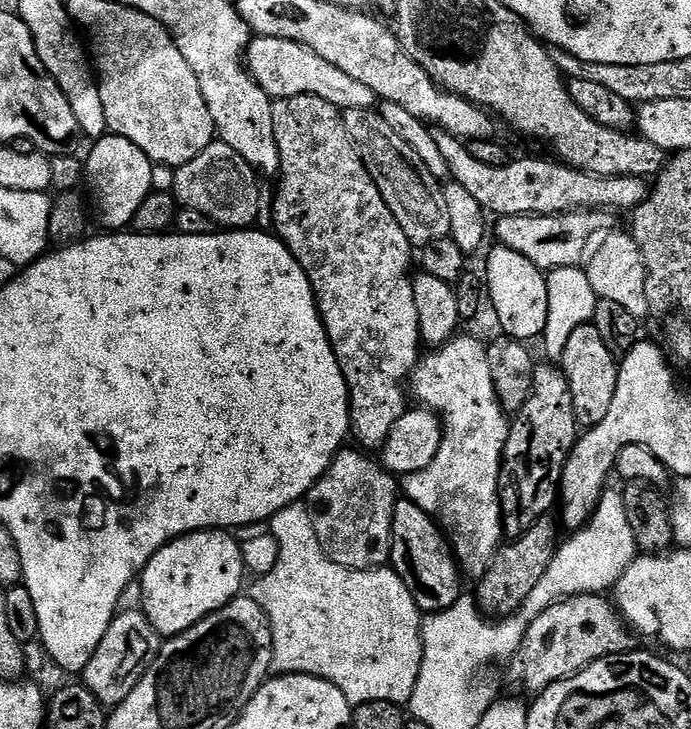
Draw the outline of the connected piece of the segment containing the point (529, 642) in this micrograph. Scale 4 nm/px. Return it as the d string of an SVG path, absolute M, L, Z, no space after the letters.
M607 595L565 596L530 622L515 664L525 690L539 694L554 682L578 674L595 660L633 651L632 640L633 633Z

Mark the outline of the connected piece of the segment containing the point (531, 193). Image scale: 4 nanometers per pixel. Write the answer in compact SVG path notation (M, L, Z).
M440 130L435 133L439 153L449 166L450 177L455 183L466 190L466 194L473 198L484 207L485 213L493 217L502 216L562 216L565 212L579 212L581 210L605 210L613 208L616 212L631 213L644 203L650 191L649 185L643 180L633 176L619 176L618 178L605 178L604 176L591 176L588 172L580 172L577 168L569 168L563 162L552 160L513 160L500 165L487 164L470 156L465 141L451 136L449 132Z

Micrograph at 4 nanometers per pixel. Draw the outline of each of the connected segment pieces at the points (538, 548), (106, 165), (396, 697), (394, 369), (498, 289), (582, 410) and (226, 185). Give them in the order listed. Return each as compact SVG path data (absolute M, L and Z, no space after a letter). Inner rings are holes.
M542 516L535 521L516 539L501 545L496 552L491 566L476 581L474 595L480 611L488 618L503 618L513 616L520 607L530 598L530 590L538 586L539 579L546 572L558 548L556 542L557 523L553 517Z
M106 134L91 147L92 153L86 156L84 165L86 188L88 184L89 192L87 195L90 197L91 207L93 204L100 215L100 224L104 227L101 229L116 234L131 225L138 206L142 206L142 202L146 202L146 198L152 195L154 165L146 154L142 154L142 150L138 150L138 146L134 146L134 142L121 136Z
M296 501L272 519L233 529L240 543L245 569L263 576L248 595L262 606L272 632L272 667L285 676L317 676L342 690L345 701L355 706L366 702L407 705L418 682L424 639L420 636L422 613L395 568L353 569L333 563L321 548L307 505Z
M295 96L289 100L278 100L272 106L272 122L274 124L274 142L278 148L278 158L280 159L280 170L278 181L280 185L276 188L276 197L272 200L272 224L275 235L279 236L280 241L287 246L290 254L302 266L306 278L312 287L312 293L316 299L316 308L320 311L320 320L324 324L324 329L328 335L328 340L332 344L332 349L338 360L338 366L346 380L348 387L348 409L352 411L352 430L351 435L356 436L356 440L361 449L372 450L368 448L383 449L386 438L390 430L394 430L394 422L402 418L406 410L404 404L404 392L406 396L406 385L409 383L412 371L422 359L422 341L420 339L420 327L418 326L418 306L414 306L414 290L412 289L413 273L408 272L408 267L414 264L414 248L408 243L406 234L402 226L398 226L398 218L390 214L390 206L382 198L378 186L374 186L374 178L366 170L350 134L346 134L344 117L341 109L336 108L330 102L322 98L313 96Z
M503 246L488 256L488 276L486 275L486 296L492 299L492 308L496 311L496 320L505 337L519 342L529 342L543 337L547 324L547 282L545 273L530 262L530 258L522 258L514 250Z
M591 323L578 326L566 341L565 349L558 361L559 371L565 376L570 396L573 398L573 410L581 429L587 430L602 422L609 413L618 386L619 367L617 357L602 342L602 334Z
M213 139L212 144L206 146L202 154L198 154L198 158L190 158L190 162L175 169L173 176L176 177L172 180L170 192L180 208L196 210L198 214L204 214L211 220L213 225L224 230L248 230L255 225L252 223L260 212L260 188L256 185L258 173L255 168L248 165L246 158L242 158L242 154L238 154L238 150L226 146L220 139Z

